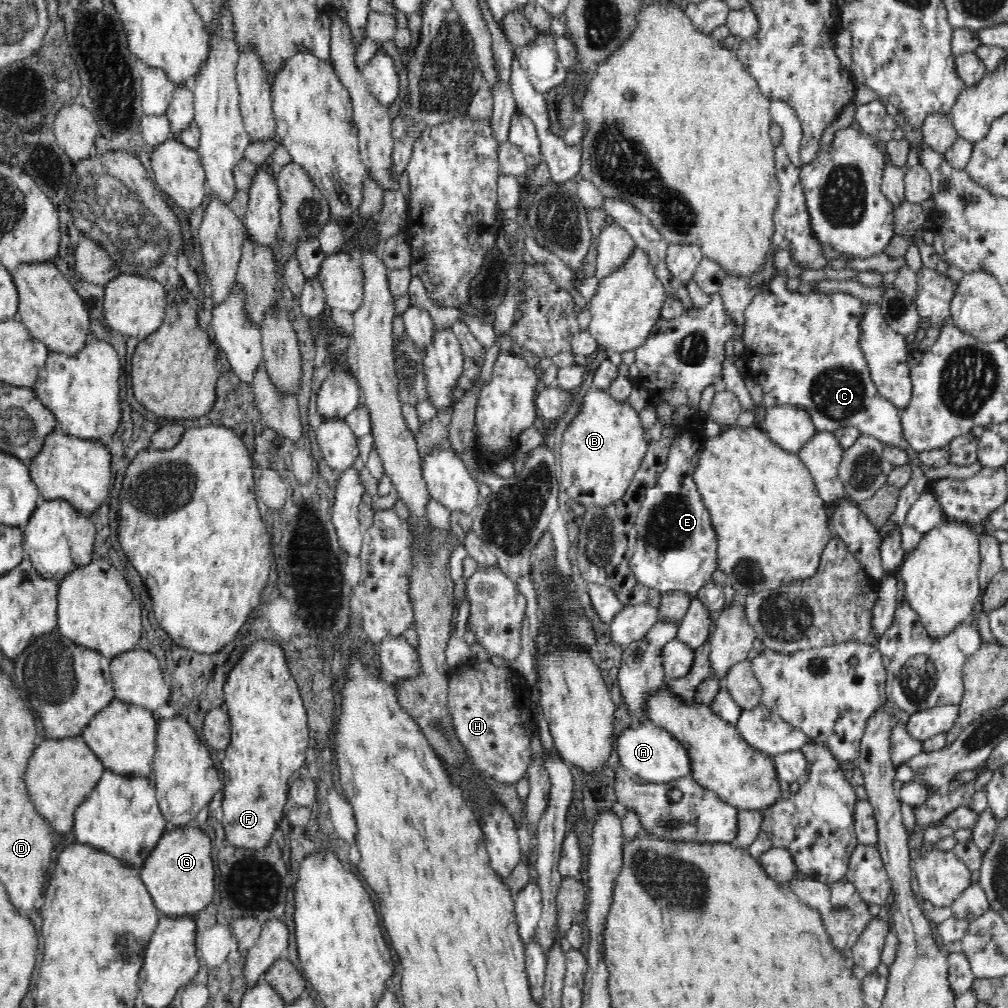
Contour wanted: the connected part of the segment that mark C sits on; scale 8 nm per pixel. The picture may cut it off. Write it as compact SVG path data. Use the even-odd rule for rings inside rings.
M777 268L772 272L772 279L768 289L756 294L743 314L745 352L742 357L748 362L750 368L745 376L762 386L762 404L766 408L787 404L798 405L810 413L810 419L818 431L834 433L839 428L856 427L861 434L873 436L886 446L903 447L903 450L907 452L911 477L899 493L897 506L889 522L882 528L878 528L881 541L889 532L905 525L907 513L914 502L917 502L925 493L929 480L922 471L923 461L920 453L916 452L902 435L901 410L878 392L867 368L865 356L859 346L862 342L859 339L859 322L865 305L848 293L826 294L811 291L809 294L802 294L798 290L790 292L786 288L788 276L783 273L783 270L777 270Z

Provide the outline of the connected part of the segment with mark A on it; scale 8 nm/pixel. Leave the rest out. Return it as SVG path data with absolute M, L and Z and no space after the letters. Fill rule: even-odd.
M651 720L638 721L635 726L626 728L617 738L616 750L623 771L648 783L670 784L674 783L674 780L682 779L682 776L689 776L692 772L686 747L665 728L656 726Z

